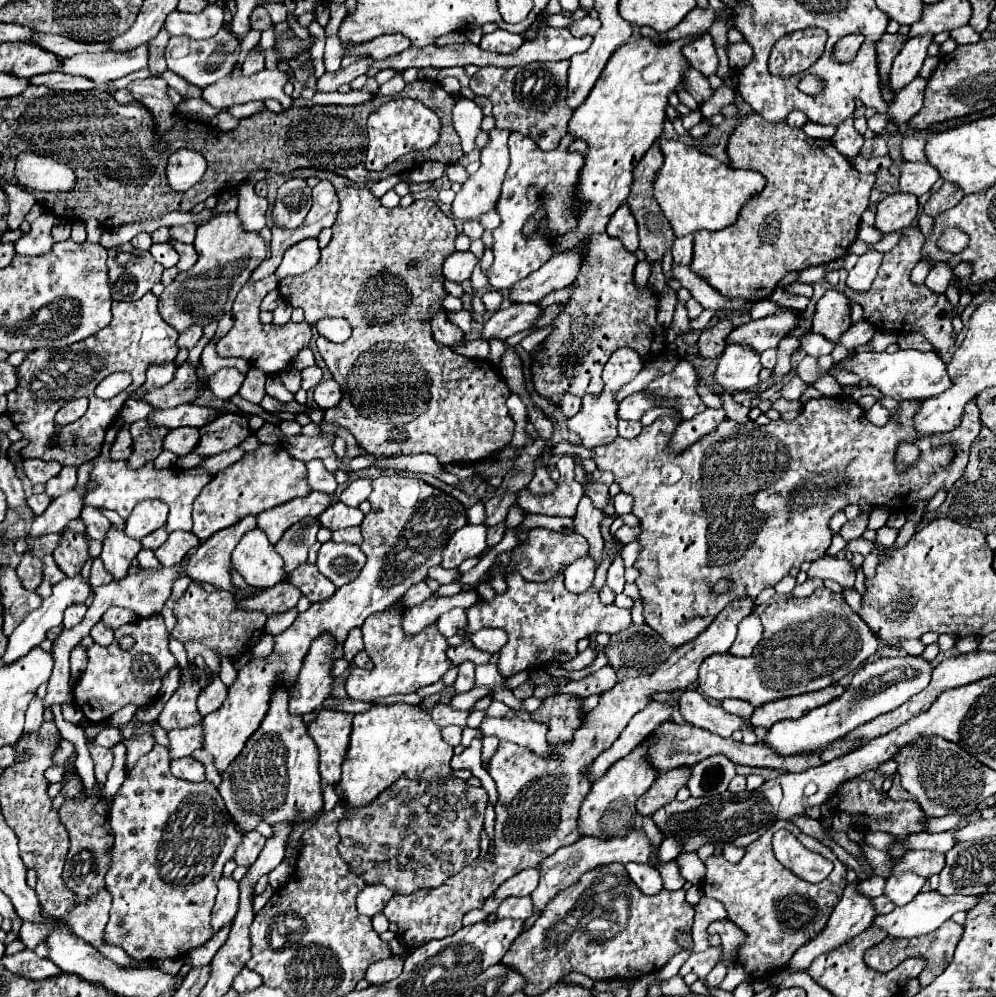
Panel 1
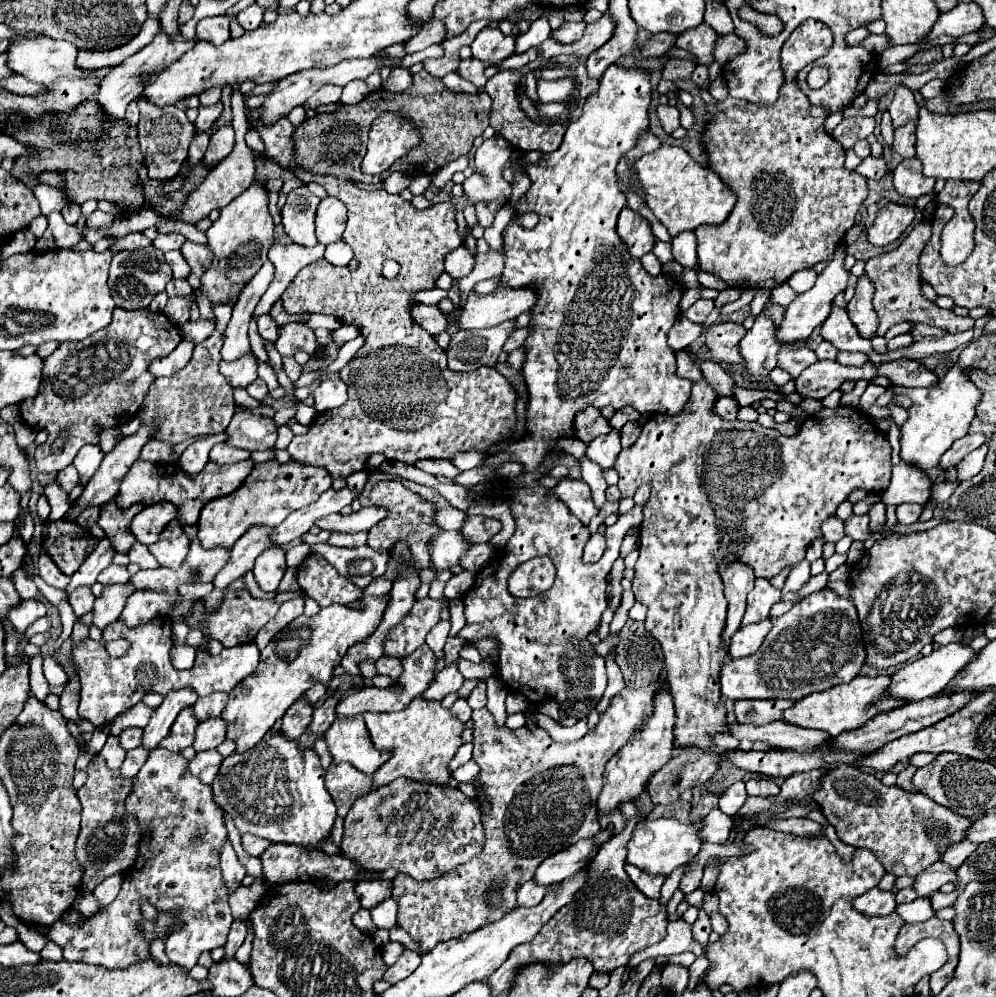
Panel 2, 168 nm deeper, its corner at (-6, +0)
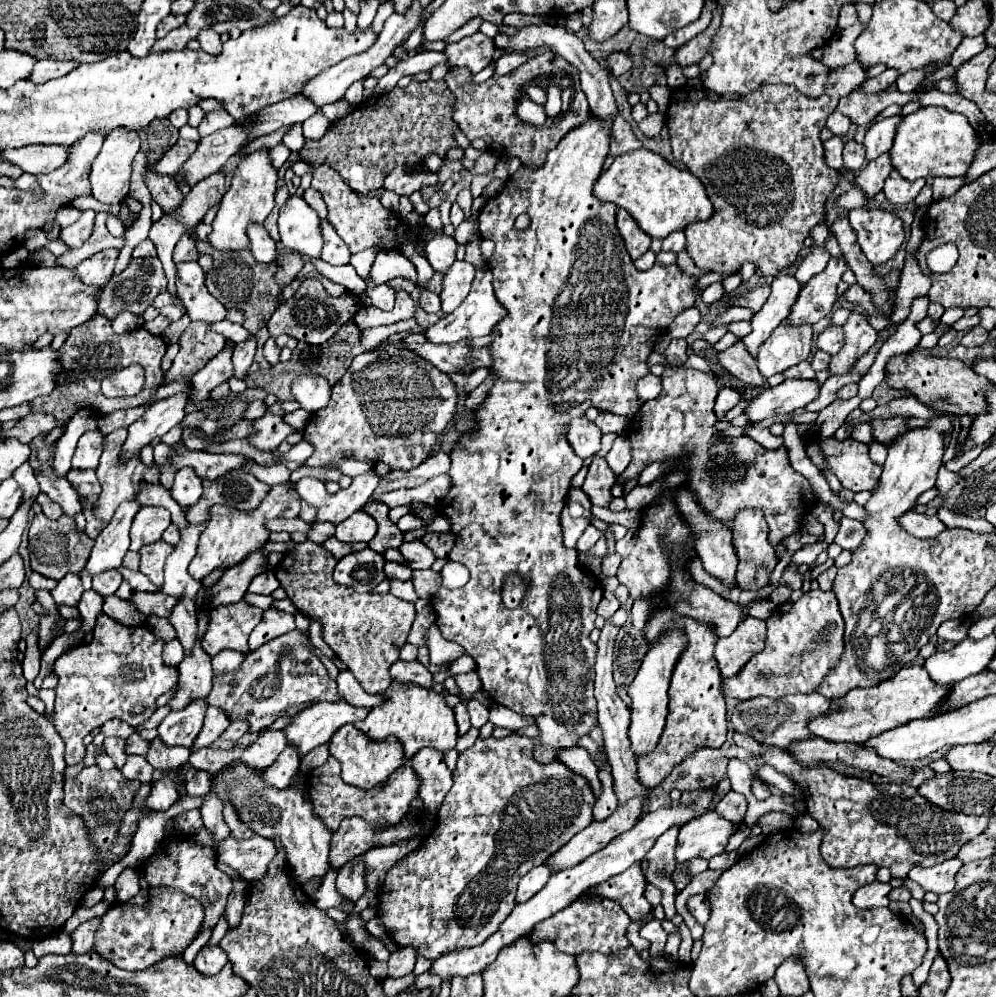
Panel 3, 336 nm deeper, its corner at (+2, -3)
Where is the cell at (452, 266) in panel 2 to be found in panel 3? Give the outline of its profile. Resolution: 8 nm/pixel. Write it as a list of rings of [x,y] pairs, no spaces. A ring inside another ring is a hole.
[[[427,234],[427,242],[423,246],[425,258],[433,266],[433,270],[445,274],[447,268],[455,262],[455,252],[457,252],[457,242],[453,236],[445,234]]]

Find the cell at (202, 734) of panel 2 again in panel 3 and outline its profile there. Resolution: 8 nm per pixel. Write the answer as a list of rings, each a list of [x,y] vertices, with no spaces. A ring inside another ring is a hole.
[[[207,706],[207,712],[205,712],[205,724],[203,724],[199,736],[195,738],[193,750],[211,746],[211,744],[225,732],[225,728],[229,726],[229,722],[231,722],[231,720],[227,718],[227,714],[223,714],[223,710],[215,710],[213,706]]]

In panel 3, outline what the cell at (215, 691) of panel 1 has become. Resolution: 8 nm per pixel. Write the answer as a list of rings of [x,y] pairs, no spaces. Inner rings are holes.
[[[193,700],[189,706],[185,706],[179,712],[171,712],[157,728],[157,738],[165,746],[187,746],[191,748],[191,742],[197,738],[203,716],[205,716],[205,700]]]

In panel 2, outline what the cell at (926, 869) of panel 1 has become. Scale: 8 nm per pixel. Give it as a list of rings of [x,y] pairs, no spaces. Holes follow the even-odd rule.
[[[959,841],[959,843],[955,843],[955,845],[951,845],[945,853],[943,853],[943,859],[939,859],[939,861],[943,861],[943,863],[947,863],[947,865],[951,865],[953,869],[957,869],[973,851],[977,849],[977,845],[975,843],[969,843],[969,841]]]

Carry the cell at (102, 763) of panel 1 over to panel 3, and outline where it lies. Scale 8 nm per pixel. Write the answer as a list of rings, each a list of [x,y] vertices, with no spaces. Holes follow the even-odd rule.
[[[105,738],[105,752],[115,760],[117,768],[125,766],[127,754],[125,754],[125,740],[123,738]]]

